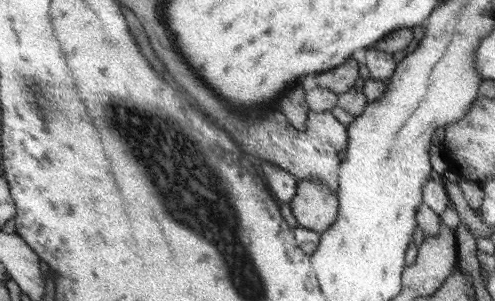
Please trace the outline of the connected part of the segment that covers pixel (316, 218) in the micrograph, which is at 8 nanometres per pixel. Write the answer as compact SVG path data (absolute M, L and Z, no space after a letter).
M300 179L296 195L289 201L298 226L322 234L337 221L340 197L319 179Z

